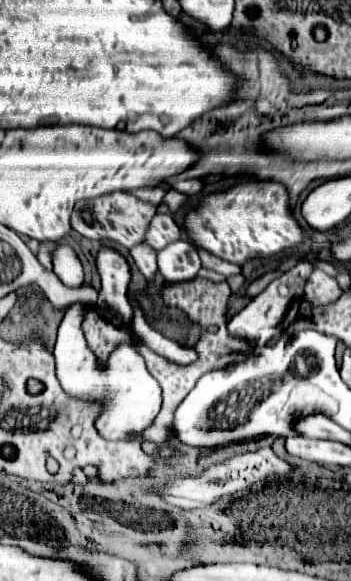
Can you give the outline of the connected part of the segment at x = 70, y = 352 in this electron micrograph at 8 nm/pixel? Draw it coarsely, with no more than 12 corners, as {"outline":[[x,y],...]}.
{"outline":[[73,303],[53,355],[61,389],[101,405],[95,429],[129,441],[153,425],[161,387],[131,343],[105,363]]}

